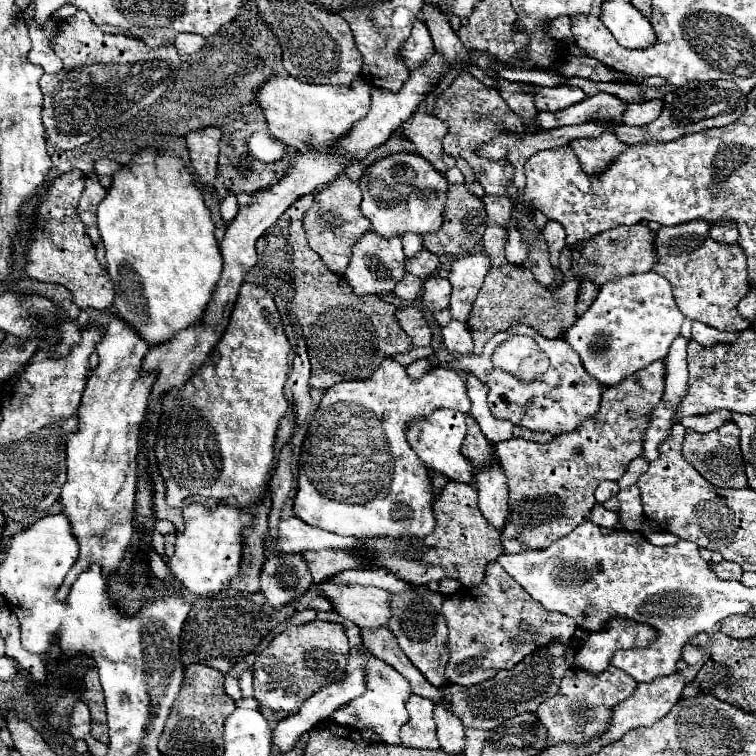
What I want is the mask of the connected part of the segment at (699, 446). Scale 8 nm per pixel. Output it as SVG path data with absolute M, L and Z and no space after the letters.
M735 422L723 424L719 430L713 430L709 434L699 434L695 430L685 432L683 440L683 458L711 484L719 488L745 488L747 478L745 478L745 466L739 450L739 428Z

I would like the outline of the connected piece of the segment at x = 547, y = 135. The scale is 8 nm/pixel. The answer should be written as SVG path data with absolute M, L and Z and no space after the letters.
M583 122L583 124L573 124L573 126L563 126L563 128L553 128L553 130L537 130L537 132L527 132L523 136L507 136L507 134L499 134L495 136L491 142L483 144L477 148L477 154L487 158L487 160L509 160L515 168L515 186L521 190L525 186L525 174L523 174L523 164L527 162L527 158L539 150L547 150L547 148L555 148L555 146L565 146L577 138L587 138L587 136L601 136L601 132L605 130L605 126L597 124L597 122Z

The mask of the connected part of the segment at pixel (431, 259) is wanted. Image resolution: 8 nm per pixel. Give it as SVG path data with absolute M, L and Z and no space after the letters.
M421 250L421 252L417 252L413 258L407 258L407 260L405 260L405 270L407 270L409 274L421 278L421 280L433 276L439 266L441 266L441 264L439 264L439 258L437 258L435 254L431 254L431 252L427 252L427 250Z

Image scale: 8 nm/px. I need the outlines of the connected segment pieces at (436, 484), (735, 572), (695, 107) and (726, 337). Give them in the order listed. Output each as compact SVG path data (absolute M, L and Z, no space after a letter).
M429 470L429 478L431 478L433 500L437 500L437 498L439 498L439 494L441 494L441 490L443 490L443 486L449 482L449 478L447 478L447 476L443 476L443 474L439 474L439 472L433 472L433 470Z
M723 560L721 564L709 562L709 566L711 566L713 572L719 574L719 578L723 578L723 580L739 580L741 574L743 574L741 568L737 568L733 562L727 562L727 560Z
M727 80L691 82L687 86L673 88L671 92L665 94L663 102L665 102L665 106L663 106L663 112L657 120L653 120L647 126L627 126L627 124L615 126L615 136L625 144L669 142L669 140L681 138L685 134L701 132L701 130L715 128L715 126L733 124L747 110L747 96L739 94L739 90L735 90L735 84L727 82Z
M693 322L691 340L703 344L703 346L715 346L719 342L733 342L739 334L737 332L719 332L711 326L703 326L701 322Z

